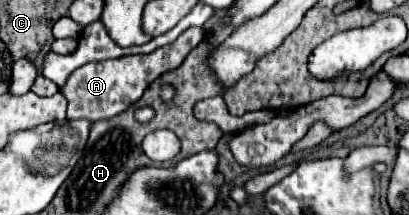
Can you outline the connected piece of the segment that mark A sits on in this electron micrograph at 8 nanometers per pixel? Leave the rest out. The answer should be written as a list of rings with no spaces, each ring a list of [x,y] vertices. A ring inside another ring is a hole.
[[[189,28],[185,30],[173,44],[167,44],[151,54],[141,54],[141,56],[123,56],[123,58],[115,58],[115,60],[103,60],[97,64],[87,64],[81,66],[79,70],[75,70],[71,74],[71,78],[67,78],[67,86],[57,88],[51,80],[43,78],[41,74],[35,78],[35,84],[31,86],[31,92],[39,94],[39,96],[53,96],[61,90],[61,94],[67,98],[67,118],[69,120],[105,120],[105,118],[113,118],[119,112],[127,110],[133,102],[137,102],[145,88],[157,80],[161,74],[175,70],[183,64],[183,60],[187,58],[187,54],[203,40],[203,30],[201,28]]]

